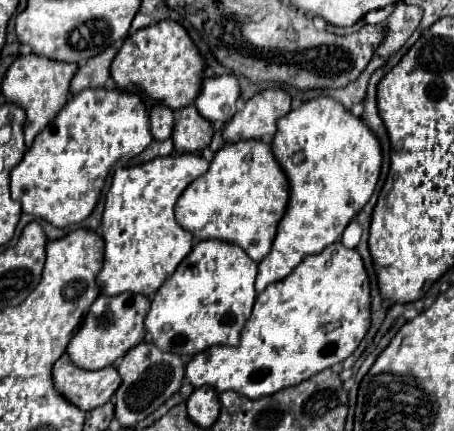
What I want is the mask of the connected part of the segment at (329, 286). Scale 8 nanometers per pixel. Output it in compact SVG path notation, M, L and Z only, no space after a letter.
M334 242L324 252L308 256L282 282L270 284L262 294L258 294L252 316L242 328L240 344L236 348L214 346L204 352L198 352L186 364L186 380L194 388L210 386L218 394L232 390L246 398L258 400L282 388L298 386L302 380L326 368L332 368L334 364L340 364L356 350L368 328L370 328L370 282L362 258L356 250L344 248L340 242Z

